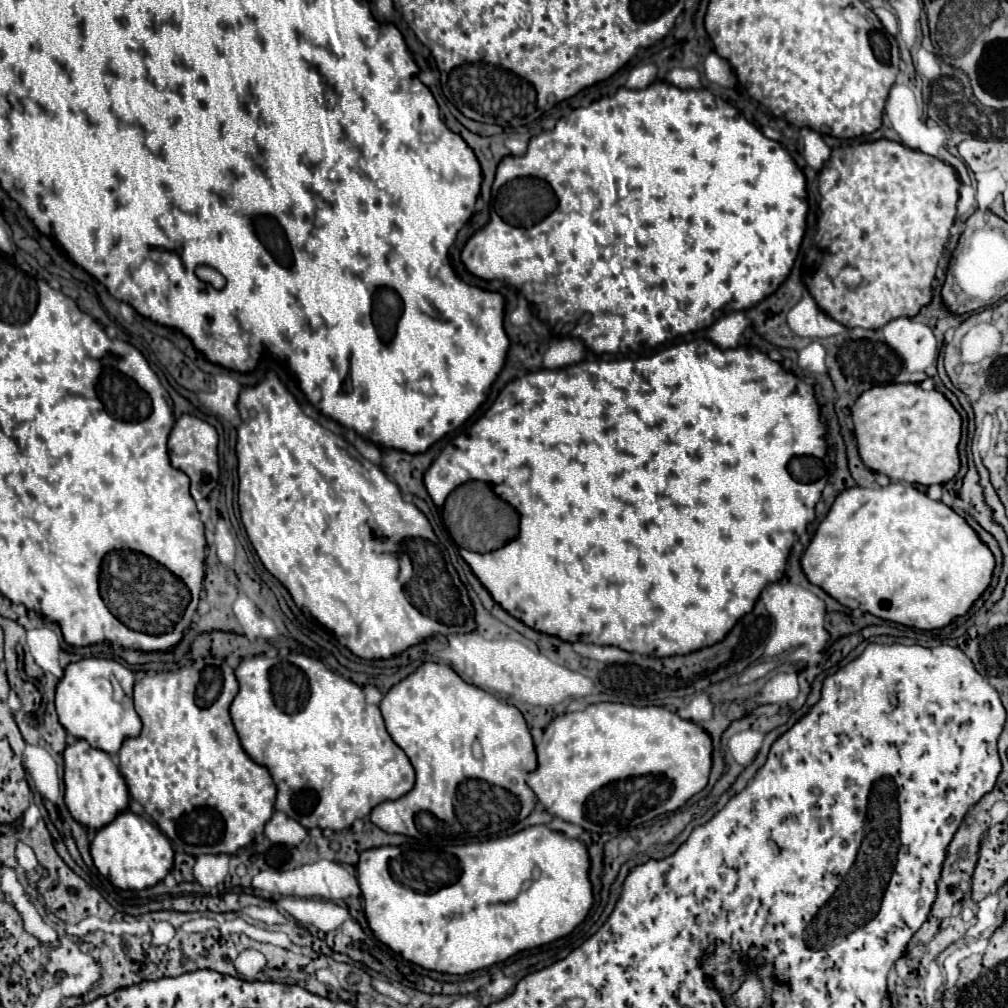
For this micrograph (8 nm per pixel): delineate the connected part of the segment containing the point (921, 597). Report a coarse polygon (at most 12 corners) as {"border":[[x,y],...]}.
{"border":[[913,484],[849,488],[809,582],[919,630],[965,616],[995,556]]}

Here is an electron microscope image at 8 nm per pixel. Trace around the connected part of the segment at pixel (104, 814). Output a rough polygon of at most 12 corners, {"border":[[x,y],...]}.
{"border":[[103,750],[63,752],[65,804],[85,828],[127,812],[129,792]]}

